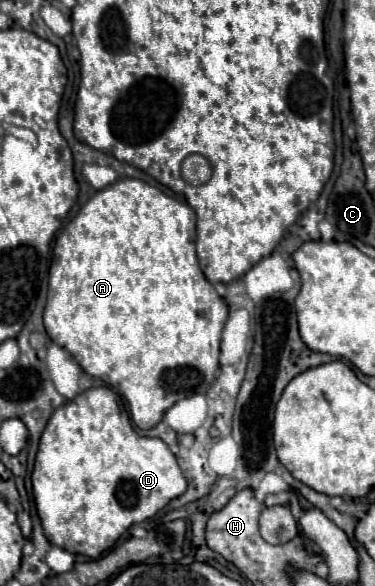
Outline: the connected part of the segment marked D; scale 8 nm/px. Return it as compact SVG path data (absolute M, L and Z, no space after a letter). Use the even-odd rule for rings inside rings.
M106 386L88 388L54 410L40 438L32 484L36 510L50 544L88 558L98 558L102 552L112 548L132 524L140 524L154 516L188 488L170 448L160 438L136 434L128 414L120 410L116 394Z

